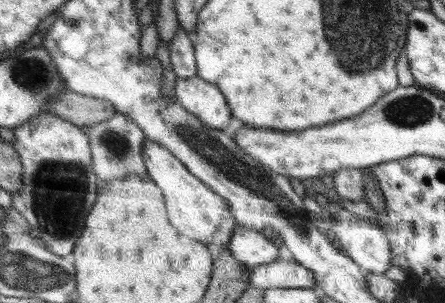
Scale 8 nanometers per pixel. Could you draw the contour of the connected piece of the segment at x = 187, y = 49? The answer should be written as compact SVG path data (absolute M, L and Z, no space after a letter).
M181 27L177 29L175 38L169 45L170 63L177 78L197 76L196 61L194 57L193 38Z

